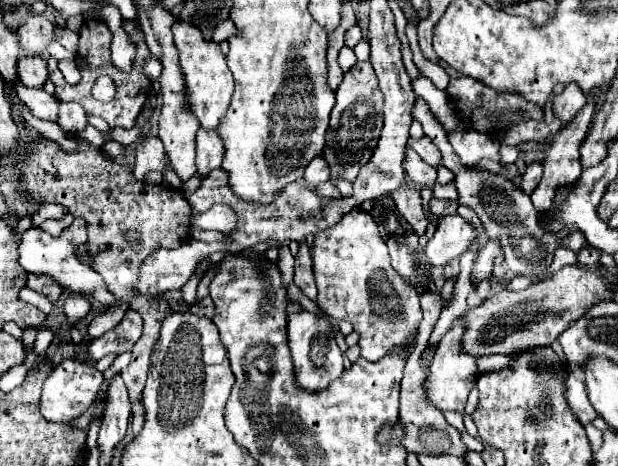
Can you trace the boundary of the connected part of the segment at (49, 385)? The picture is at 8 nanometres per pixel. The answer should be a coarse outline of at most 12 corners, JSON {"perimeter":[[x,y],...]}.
{"perimeter":[[61,360],[43,384],[41,414],[67,424],[97,396],[103,374]]}

